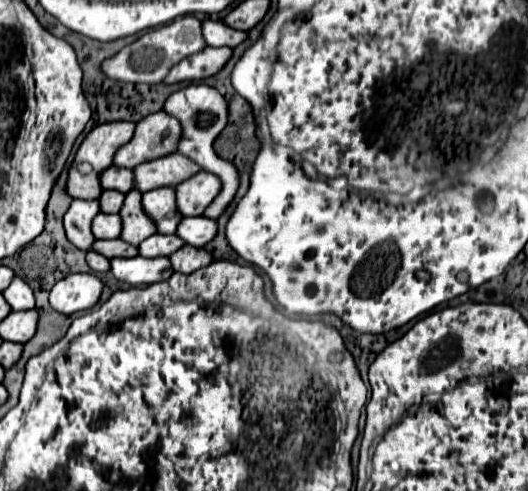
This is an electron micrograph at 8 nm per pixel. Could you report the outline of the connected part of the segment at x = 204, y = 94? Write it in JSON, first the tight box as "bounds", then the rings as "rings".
{"bounds":[165,84,239,218],"rings":[[[191,84],[183,90],[177,90],[173,92],[167,102],[165,102],[165,112],[175,116],[179,122],[181,122],[181,128],[183,128],[183,140],[179,142],[179,152],[183,156],[189,156],[193,162],[197,162],[205,172],[213,172],[215,176],[221,178],[223,182],[223,188],[219,192],[219,196],[211,202],[211,206],[207,208],[207,216],[209,218],[219,218],[227,206],[231,204],[231,200],[235,198],[237,194],[237,188],[239,188],[239,172],[235,168],[235,164],[227,162],[227,160],[221,160],[215,150],[213,150],[213,142],[215,138],[223,132],[223,128],[227,126],[227,118],[229,118],[229,102],[211,86],[207,84]]]}

